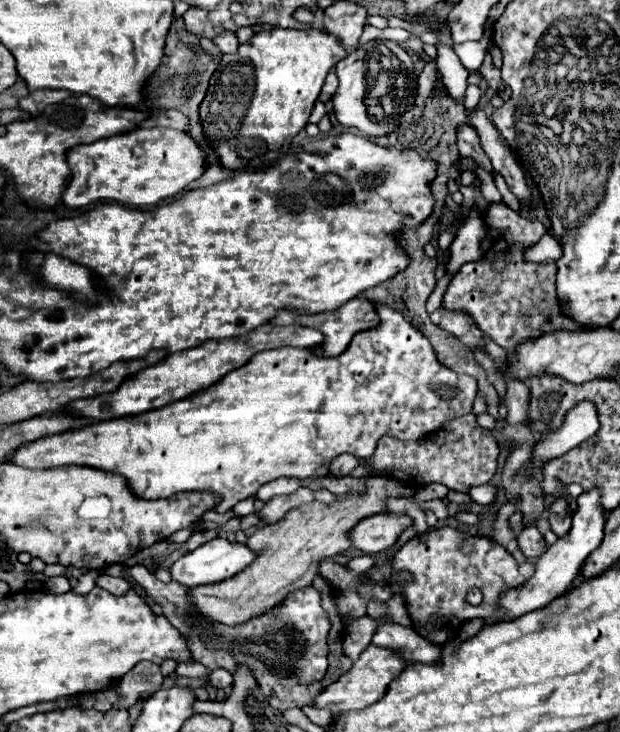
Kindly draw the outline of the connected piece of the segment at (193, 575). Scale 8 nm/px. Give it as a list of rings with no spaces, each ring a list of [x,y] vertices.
[[[215,538],[215,540],[199,546],[197,550],[181,556],[173,564],[171,576],[179,584],[185,584],[189,588],[195,588],[195,586],[201,586],[201,584],[213,584],[213,582],[223,582],[227,578],[233,578],[243,568],[247,568],[253,560],[255,560],[255,552],[249,546],[239,544],[239,542],[229,542],[227,538]]]

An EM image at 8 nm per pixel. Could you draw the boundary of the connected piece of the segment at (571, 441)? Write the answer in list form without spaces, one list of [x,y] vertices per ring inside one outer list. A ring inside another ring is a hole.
[[[589,400],[579,402],[573,406],[565,420],[563,426],[547,432],[533,448],[533,460],[531,468],[541,468],[547,460],[559,458],[571,448],[579,446],[587,438],[591,438],[599,430],[599,418],[597,418],[597,406]]]

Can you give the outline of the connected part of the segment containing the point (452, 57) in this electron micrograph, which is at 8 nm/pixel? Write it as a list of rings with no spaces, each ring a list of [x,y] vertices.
[[[441,28],[439,36],[439,44],[437,44],[437,68],[443,76],[443,82],[449,90],[449,94],[453,94],[457,100],[463,100],[465,96],[465,88],[467,88],[467,68],[461,64],[461,60],[457,58],[457,54],[451,50],[451,36],[447,28]]]

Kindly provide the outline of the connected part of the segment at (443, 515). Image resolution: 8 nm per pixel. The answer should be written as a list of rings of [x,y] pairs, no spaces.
[[[443,500],[423,502],[419,508],[421,508],[421,510],[431,510],[438,520],[445,520],[447,518],[447,506]]]

